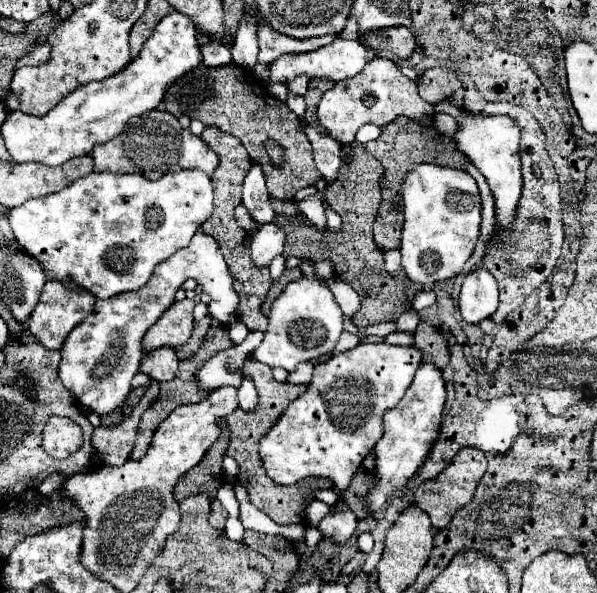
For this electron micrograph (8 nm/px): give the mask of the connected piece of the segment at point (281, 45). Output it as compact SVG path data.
M259 25L259 61L271 63L287 53L309 53L319 47L329 45L335 41L335 35L323 35L323 37L309 37L309 39L291 39L283 33L273 31L269 25Z

